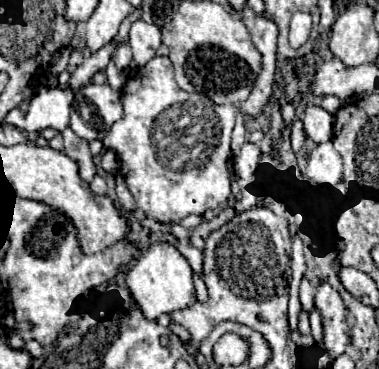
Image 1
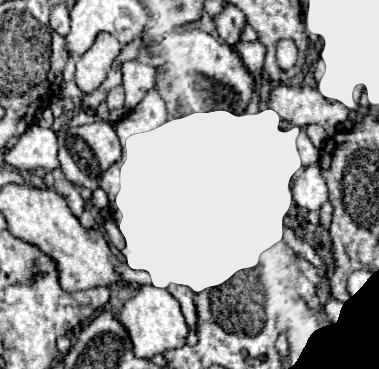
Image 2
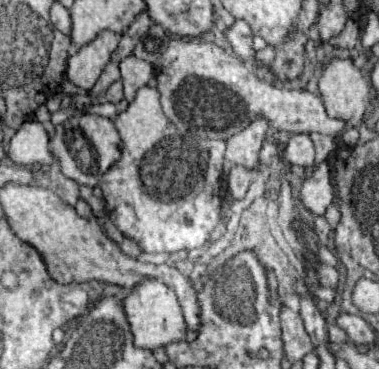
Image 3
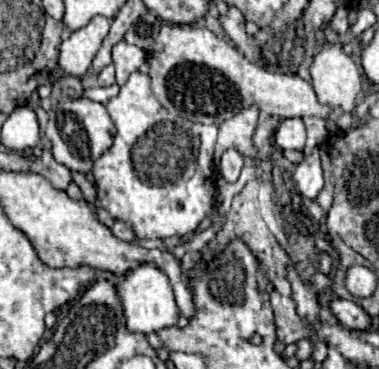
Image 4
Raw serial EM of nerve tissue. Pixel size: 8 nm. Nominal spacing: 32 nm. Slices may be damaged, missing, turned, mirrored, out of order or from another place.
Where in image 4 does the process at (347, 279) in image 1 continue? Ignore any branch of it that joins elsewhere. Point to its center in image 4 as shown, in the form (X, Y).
(353, 316)

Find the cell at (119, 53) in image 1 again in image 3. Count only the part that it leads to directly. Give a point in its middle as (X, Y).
(115, 93)

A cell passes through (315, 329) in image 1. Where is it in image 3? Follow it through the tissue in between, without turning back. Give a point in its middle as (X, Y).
(311, 362)

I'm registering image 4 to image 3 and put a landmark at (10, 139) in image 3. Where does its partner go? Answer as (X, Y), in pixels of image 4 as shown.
(1, 124)

